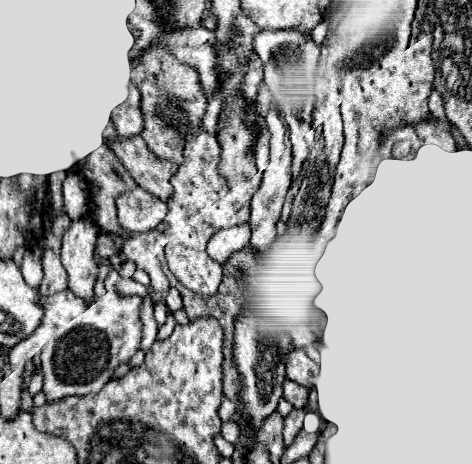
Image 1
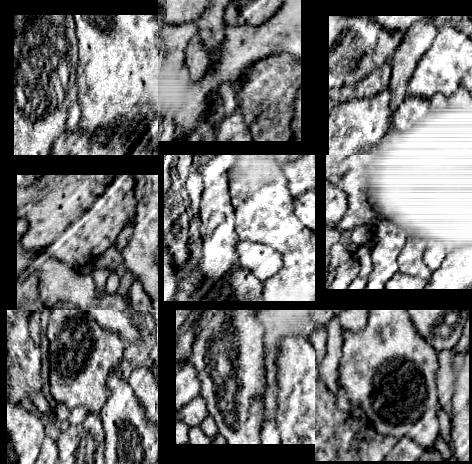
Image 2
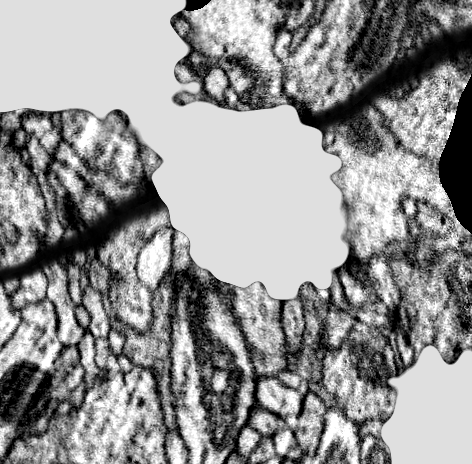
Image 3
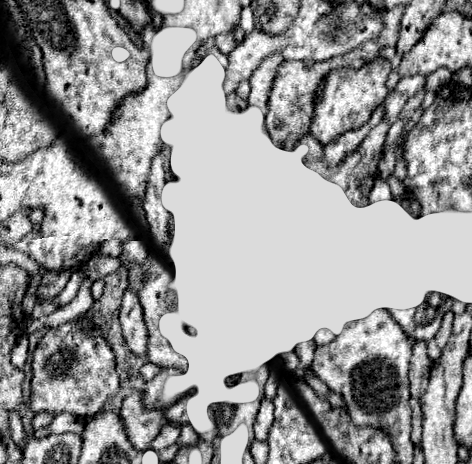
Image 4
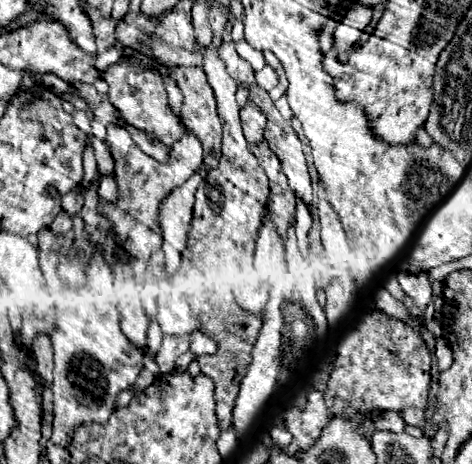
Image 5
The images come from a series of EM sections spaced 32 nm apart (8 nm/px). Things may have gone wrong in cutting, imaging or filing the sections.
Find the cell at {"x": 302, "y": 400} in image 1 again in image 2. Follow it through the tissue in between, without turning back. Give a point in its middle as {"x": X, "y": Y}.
{"x": 194, "y": 412}

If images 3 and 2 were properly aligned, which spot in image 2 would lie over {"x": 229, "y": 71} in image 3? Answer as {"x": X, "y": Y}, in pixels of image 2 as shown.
{"x": 182, "y": 42}

